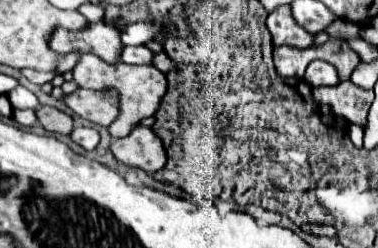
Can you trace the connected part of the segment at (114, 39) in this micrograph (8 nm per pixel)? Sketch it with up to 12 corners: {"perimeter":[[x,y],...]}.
{"perimeter":[[111,23],[55,29],[59,53],[93,53],[119,63],[121,31]]}

